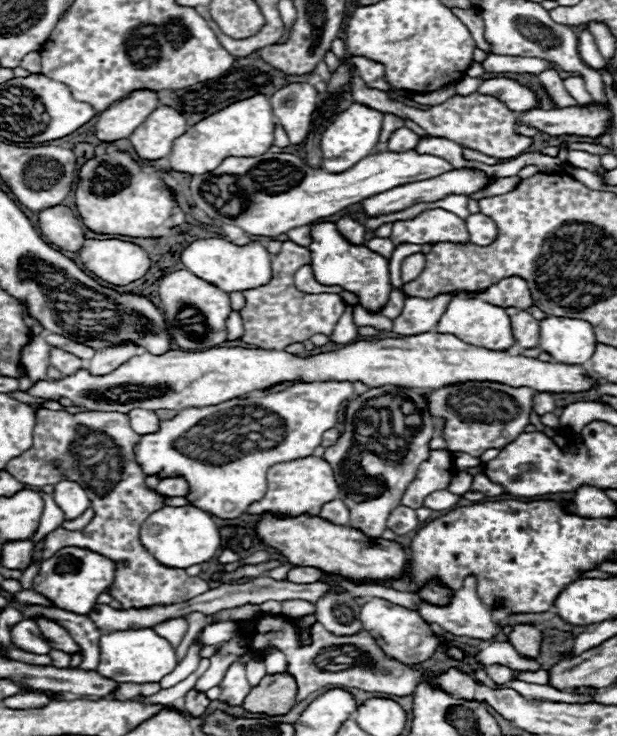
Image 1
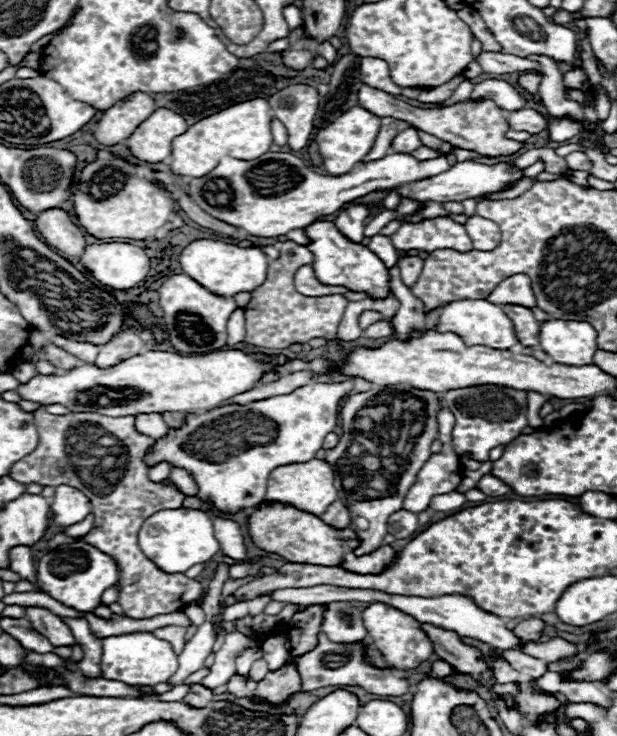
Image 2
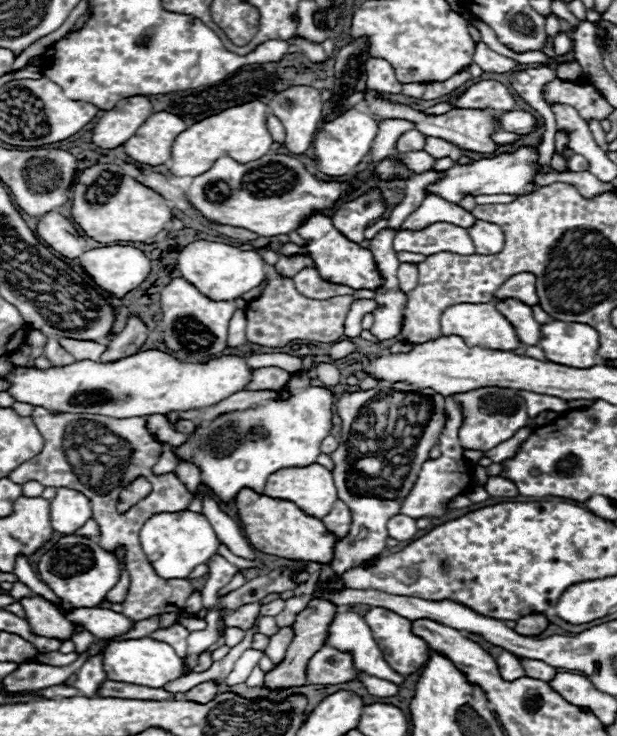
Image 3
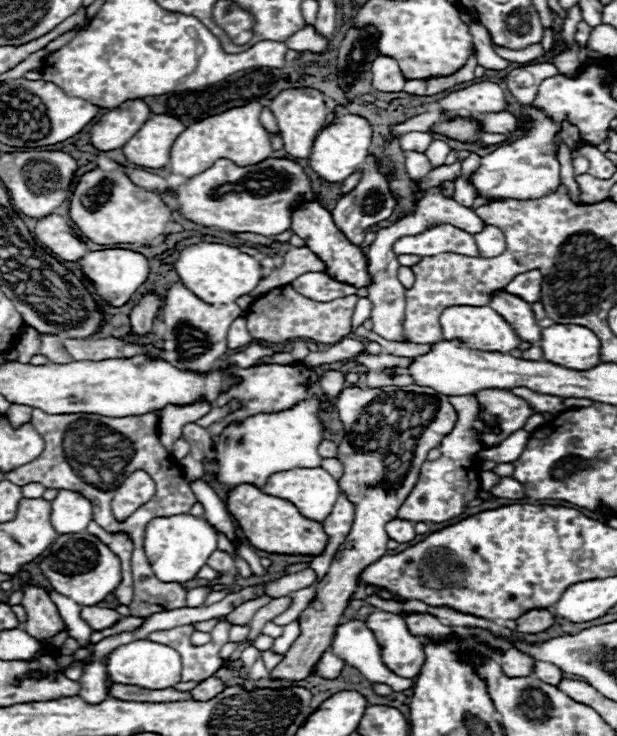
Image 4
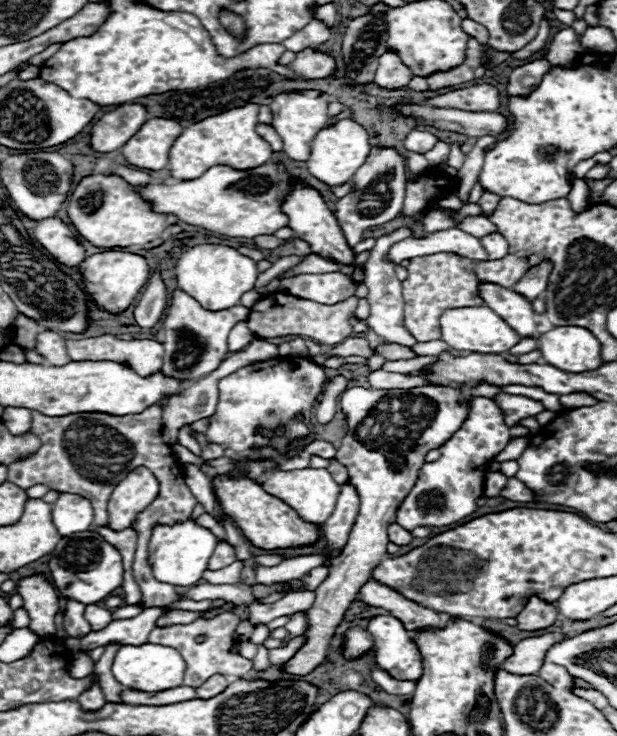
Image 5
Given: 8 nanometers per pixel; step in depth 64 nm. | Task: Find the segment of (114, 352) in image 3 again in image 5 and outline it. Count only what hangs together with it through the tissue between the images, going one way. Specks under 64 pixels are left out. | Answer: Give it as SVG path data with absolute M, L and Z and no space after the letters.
M156 268L134 310L136 324L142 328L152 328L162 318L166 308L168 308L168 292L166 292L166 284L160 278L160 268Z

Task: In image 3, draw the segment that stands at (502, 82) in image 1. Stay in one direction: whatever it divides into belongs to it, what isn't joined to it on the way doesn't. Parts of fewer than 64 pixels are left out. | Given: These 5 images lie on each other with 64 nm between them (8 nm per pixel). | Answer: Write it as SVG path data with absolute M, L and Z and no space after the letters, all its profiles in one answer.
M496 80L478 82L464 90L460 96L452 96L448 102L452 108L488 108L494 112L506 112L514 108L514 96L504 84Z

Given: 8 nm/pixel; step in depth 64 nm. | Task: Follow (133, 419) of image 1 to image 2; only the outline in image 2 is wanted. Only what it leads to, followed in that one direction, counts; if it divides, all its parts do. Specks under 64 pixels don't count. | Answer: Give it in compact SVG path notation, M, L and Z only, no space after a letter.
M144 414L136 416L136 428L152 438L162 438L168 434L168 426L160 414Z

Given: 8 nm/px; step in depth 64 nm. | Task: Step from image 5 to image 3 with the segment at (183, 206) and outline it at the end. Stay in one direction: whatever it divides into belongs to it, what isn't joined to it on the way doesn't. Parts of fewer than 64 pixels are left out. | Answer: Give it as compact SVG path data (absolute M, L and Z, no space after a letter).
M266 154L262 160L250 164L238 164L224 156L216 160L214 168L192 180L186 198L210 222L246 228L258 236L272 238L296 230L314 210L332 206L348 188L354 190L354 182L338 184L316 180L302 162L286 154Z

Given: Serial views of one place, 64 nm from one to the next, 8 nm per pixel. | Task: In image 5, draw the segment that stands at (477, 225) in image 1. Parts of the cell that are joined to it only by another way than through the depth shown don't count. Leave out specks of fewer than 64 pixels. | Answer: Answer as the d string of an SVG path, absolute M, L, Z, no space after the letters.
M488 234L488 236L484 236L484 238L480 238L482 240L482 246L486 248L486 252L488 252L488 258L494 258L494 260L500 260L500 258L504 258L506 254L508 254L508 242L504 240L504 236L502 234Z

